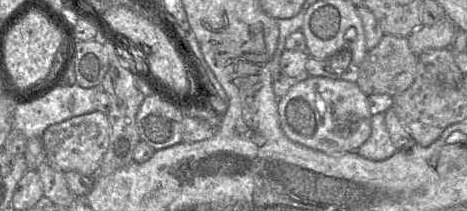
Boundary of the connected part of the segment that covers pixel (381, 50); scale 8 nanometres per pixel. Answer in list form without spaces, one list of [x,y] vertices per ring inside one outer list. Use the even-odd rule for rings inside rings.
[[[383,35],[376,47],[367,51],[356,72],[356,83],[367,95],[388,94],[395,97],[407,90],[417,73],[418,56],[411,50],[407,37]]]

